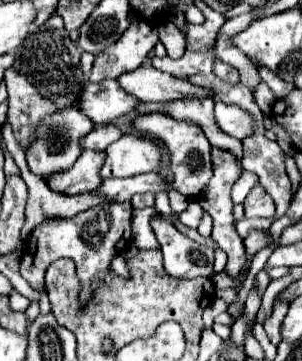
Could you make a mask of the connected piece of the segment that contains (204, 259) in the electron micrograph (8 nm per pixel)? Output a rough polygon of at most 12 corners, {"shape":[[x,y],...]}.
{"shape":[[150,221],[164,269],[178,279],[210,277],[214,247]]}

